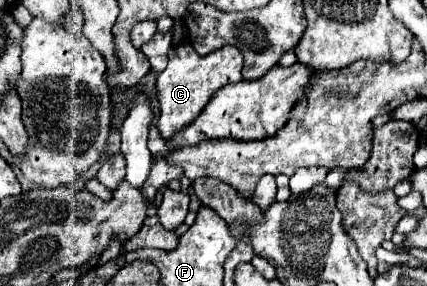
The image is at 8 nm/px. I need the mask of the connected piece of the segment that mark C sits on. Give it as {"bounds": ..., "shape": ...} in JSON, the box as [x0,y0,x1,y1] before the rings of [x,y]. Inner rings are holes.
{"bounds":[156,43,242,139],"shape":[[[180,43],[170,49],[168,57],[168,67],[158,75],[156,81],[156,93],[160,101],[158,129],[164,139],[170,139],[174,133],[188,127],[202,113],[216,89],[242,79],[242,53],[234,45],[224,45],[200,57],[198,53],[194,53],[194,47],[190,43]]]}

